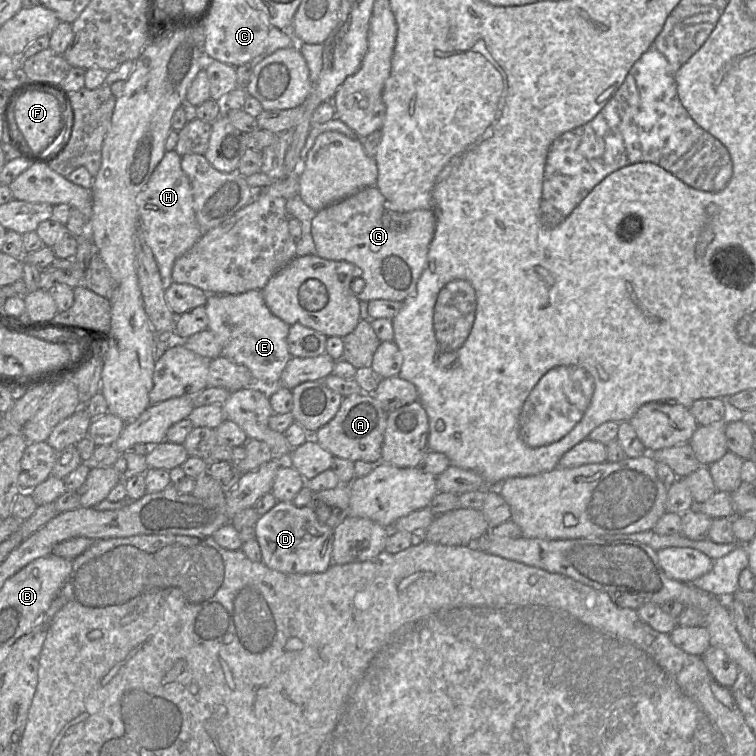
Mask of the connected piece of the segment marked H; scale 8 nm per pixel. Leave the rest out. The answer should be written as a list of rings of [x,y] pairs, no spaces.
[[[175,150],[165,152],[147,183],[138,193],[136,204],[139,210],[140,224],[144,232],[145,241],[154,255],[160,272],[162,286],[166,290],[173,283],[172,269],[175,261],[189,251],[201,237],[201,231],[196,221],[193,206],[191,183],[181,167],[181,156]]]

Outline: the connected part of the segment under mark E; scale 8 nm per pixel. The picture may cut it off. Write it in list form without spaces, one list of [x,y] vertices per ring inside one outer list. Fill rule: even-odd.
[[[249,290],[247,292],[241,293],[241,294],[210,294],[208,296],[208,299],[205,304],[205,309],[208,317],[208,328],[211,330],[217,338],[219,339],[219,343],[221,345],[221,355],[225,358],[237,363],[241,364],[249,369],[249,371],[252,374],[252,377],[254,379],[254,383],[256,385],[263,386],[265,388],[272,388],[278,385],[281,374],[286,367],[287,363],[289,362],[290,358],[292,357],[289,350],[288,350],[288,344],[287,344],[287,336],[289,333],[290,325],[283,322],[281,319],[279,319],[277,316],[275,316],[267,307],[262,290]]]

